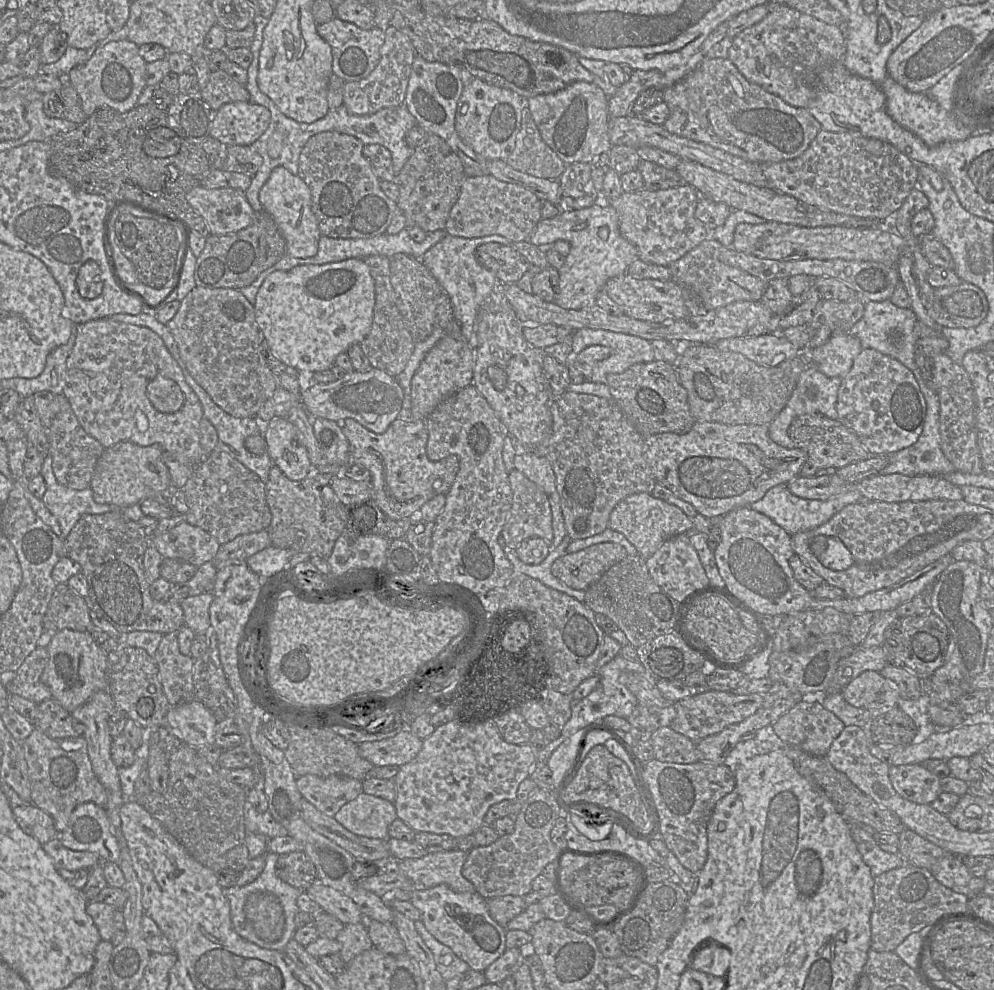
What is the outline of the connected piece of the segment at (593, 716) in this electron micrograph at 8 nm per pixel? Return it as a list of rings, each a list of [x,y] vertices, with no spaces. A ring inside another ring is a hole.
[[[620,655],[615,656],[610,662],[604,665],[599,671],[600,682],[598,686],[585,698],[580,701],[573,702],[571,717],[562,726],[561,735],[550,741],[549,744],[538,752],[538,762],[547,762],[553,751],[568,737],[575,732],[582,730],[582,732],[590,725],[602,722],[606,716],[614,715],[627,719],[634,708],[639,704],[637,698],[629,691],[629,689],[620,683],[619,677],[622,672],[636,672],[646,679],[655,683],[657,679],[645,669],[640,661],[628,660]]]

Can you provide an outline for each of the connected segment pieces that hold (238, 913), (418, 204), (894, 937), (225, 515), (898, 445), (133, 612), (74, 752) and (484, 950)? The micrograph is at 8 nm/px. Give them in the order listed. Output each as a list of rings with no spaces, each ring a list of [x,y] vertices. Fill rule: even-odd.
[[[267,851],[265,867],[253,882],[223,889],[223,893],[229,900],[231,921],[240,937],[264,949],[284,951],[297,929],[294,918],[299,911],[296,900],[301,891],[276,875],[278,856],[279,854]]]
[[[429,133],[418,145],[394,182],[399,188],[397,207],[406,218],[406,228],[419,227],[427,234],[444,230],[465,179],[461,159],[438,135]]]
[[[907,864],[874,878],[874,909],[871,914],[871,949],[894,951],[911,933],[921,932],[935,919],[949,912],[970,913],[969,896],[941,884],[925,868]]]
[[[215,449],[197,466],[183,486],[188,512],[185,520],[215,537],[222,545],[239,535],[267,529],[272,514],[266,500],[266,483],[228,453]]]
[[[862,349],[849,373],[841,379],[836,410],[838,420],[852,430],[871,455],[888,455],[913,445],[924,425],[926,401],[913,372],[898,360],[874,349]]]
[[[120,510],[102,514],[84,514],[63,540],[66,556],[78,562],[88,583],[86,598],[90,610],[102,616],[118,631],[177,633],[184,626],[180,603],[156,601],[150,594],[143,558],[149,540],[139,532],[138,522],[125,517]]]
[[[34,727],[22,742],[22,748],[27,762],[31,801],[52,817],[58,833],[66,829],[70,815],[78,804],[94,802],[102,808],[106,806],[107,793],[92,769],[83,735],[53,739]]]
[[[441,884],[411,892],[409,901],[420,911],[426,930],[466,962],[470,969],[484,972],[507,949],[505,927],[491,917],[487,899],[476,891],[457,893]]]

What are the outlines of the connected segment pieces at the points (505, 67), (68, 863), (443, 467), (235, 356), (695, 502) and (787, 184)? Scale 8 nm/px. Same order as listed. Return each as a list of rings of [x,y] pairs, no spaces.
[[[418,1],[401,2],[395,9],[390,26],[406,35],[415,55],[429,62],[440,62],[466,69],[473,77],[509,89],[524,99],[555,93],[574,82],[599,83],[596,76],[581,65],[569,50],[545,42],[535,42],[511,35],[487,18],[466,20],[447,14],[426,13]]]
[[[59,835],[42,845],[44,851],[51,857],[57,870],[76,871],[91,869],[100,864],[99,856],[90,851],[75,851],[66,848],[59,839]]]
[[[352,418],[337,423],[349,442],[351,463],[370,471],[372,499],[393,520],[408,518],[433,497],[447,494],[455,481],[460,467],[457,456],[450,455],[439,461],[431,461],[426,455],[426,421],[397,418],[382,434],[368,430]]]
[[[196,286],[166,325],[189,374],[226,413],[254,418],[274,394],[278,378],[262,355],[254,306],[239,290]]]
[[[696,421],[693,428],[687,434],[680,435],[668,432],[645,437],[643,444],[643,456],[651,469],[656,482],[668,488],[676,497],[690,503],[699,514],[706,517],[725,515],[737,508],[750,506],[752,503],[760,500],[770,488],[779,484],[787,484],[799,476],[799,472],[808,458],[807,452],[803,449],[787,449],[776,444],[769,436],[769,425],[728,425],[718,422],[701,421]]]
[[[821,129],[798,157],[760,164],[772,189],[823,210],[889,221],[916,186],[918,165],[890,143]]]

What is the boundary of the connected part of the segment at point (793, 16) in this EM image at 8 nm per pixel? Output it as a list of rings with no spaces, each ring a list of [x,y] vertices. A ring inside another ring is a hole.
[[[770,2],[769,13],[756,24],[744,29],[733,38],[728,58],[751,83],[777,95],[786,103],[807,108],[816,98],[820,73],[830,64],[842,61],[845,52],[845,24],[830,25],[783,3]]]

